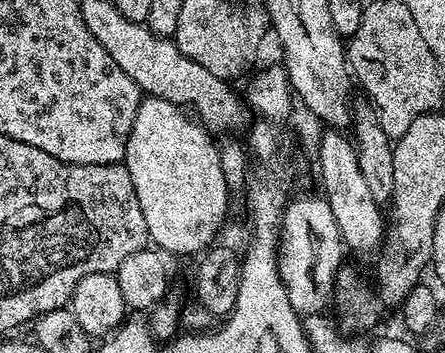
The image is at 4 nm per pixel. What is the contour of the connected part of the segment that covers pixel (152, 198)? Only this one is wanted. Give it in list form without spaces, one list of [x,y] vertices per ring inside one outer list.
[[[144,97],[133,120],[133,132],[129,132],[125,165],[133,180],[133,188],[137,188],[137,200],[141,200],[141,216],[145,216],[147,237],[152,243],[156,242],[154,245],[160,251],[198,255],[218,239],[215,237],[227,218],[229,191],[225,172],[221,172],[221,156],[216,139],[198,118],[184,107],[169,104],[169,100]]]

